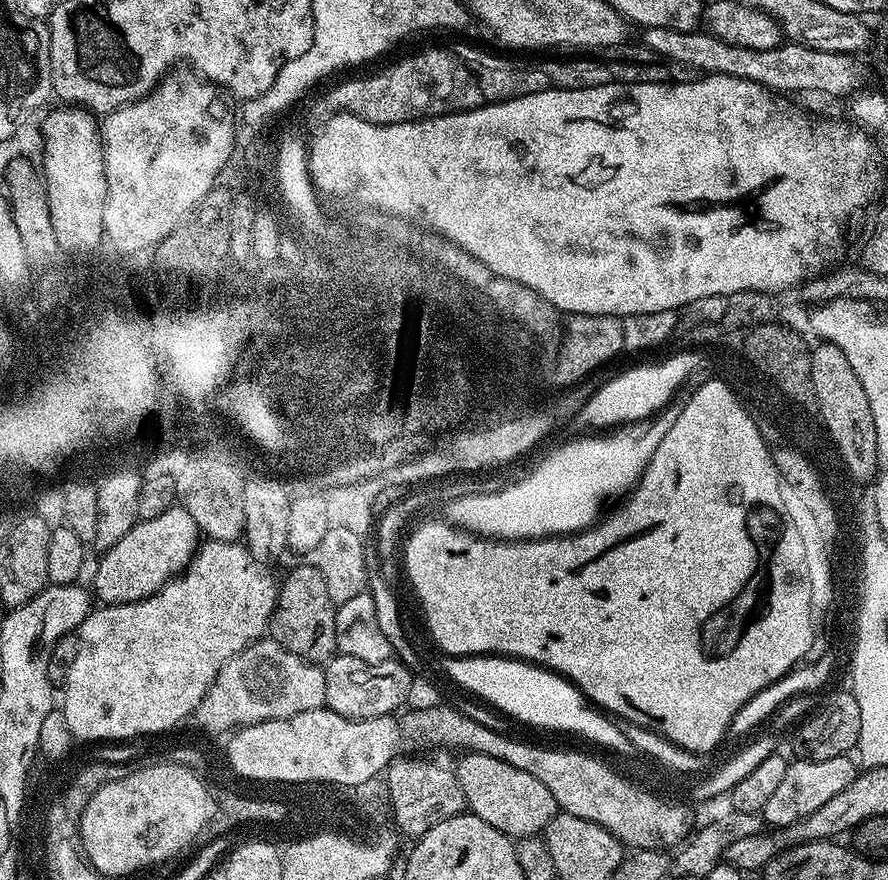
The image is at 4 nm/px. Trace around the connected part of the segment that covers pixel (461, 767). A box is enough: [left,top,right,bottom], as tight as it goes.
[454,752,557,838]

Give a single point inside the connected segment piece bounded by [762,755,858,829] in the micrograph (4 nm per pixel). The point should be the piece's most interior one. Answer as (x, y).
(808, 784)

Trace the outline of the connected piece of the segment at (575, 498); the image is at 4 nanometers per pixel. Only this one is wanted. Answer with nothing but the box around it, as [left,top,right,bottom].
[448,402,680,540]

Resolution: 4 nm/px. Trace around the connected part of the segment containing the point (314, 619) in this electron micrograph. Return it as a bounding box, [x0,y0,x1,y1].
[270,563,337,665]

